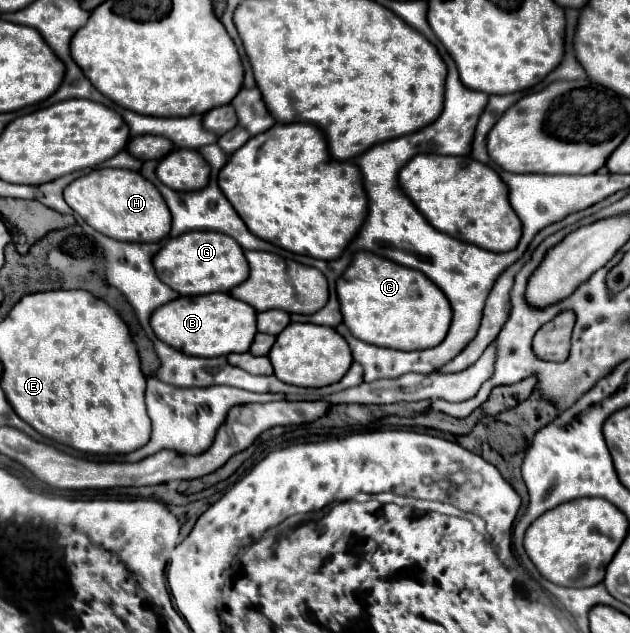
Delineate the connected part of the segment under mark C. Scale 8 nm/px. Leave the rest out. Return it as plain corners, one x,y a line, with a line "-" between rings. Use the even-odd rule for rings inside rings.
358,251
350,267
336,283
340,311
350,333
370,345
398,351
416,351
436,347
444,341
452,309
446,295
424,273
396,265
380,255

